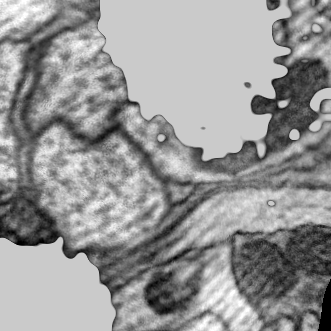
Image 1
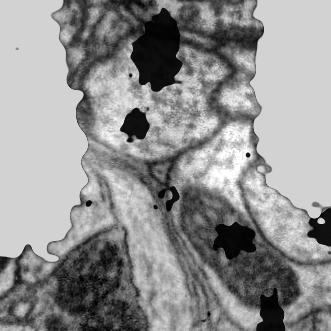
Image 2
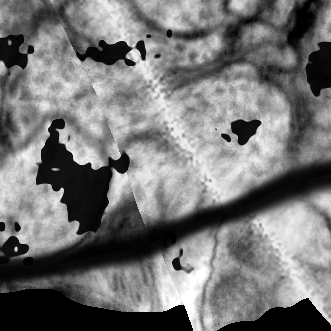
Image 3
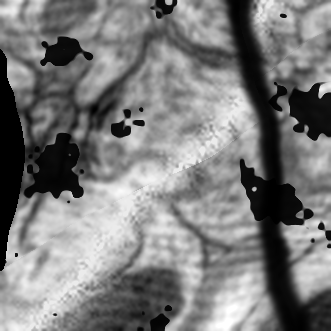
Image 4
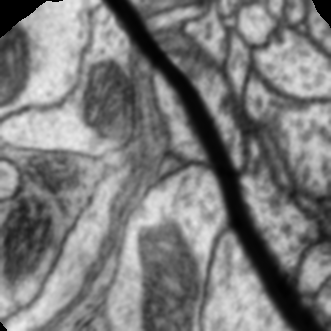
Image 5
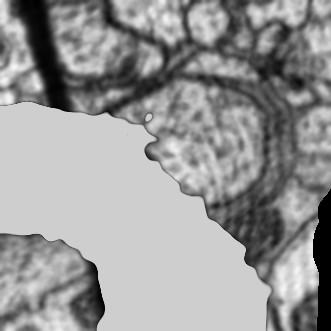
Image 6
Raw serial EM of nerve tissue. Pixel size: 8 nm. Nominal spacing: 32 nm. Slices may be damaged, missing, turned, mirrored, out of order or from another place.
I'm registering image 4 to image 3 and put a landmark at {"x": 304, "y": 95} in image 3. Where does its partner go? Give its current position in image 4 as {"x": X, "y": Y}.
{"x": 289, "y": 143}

